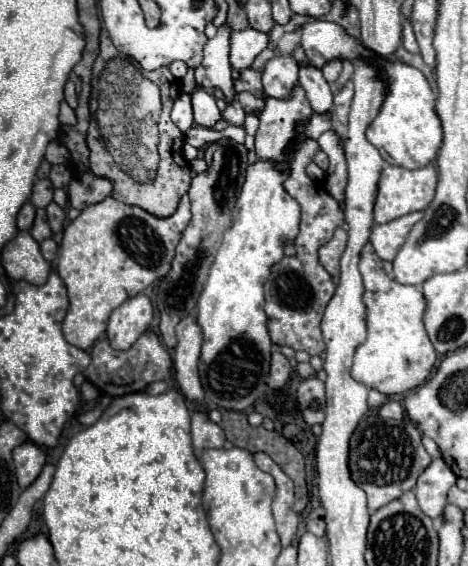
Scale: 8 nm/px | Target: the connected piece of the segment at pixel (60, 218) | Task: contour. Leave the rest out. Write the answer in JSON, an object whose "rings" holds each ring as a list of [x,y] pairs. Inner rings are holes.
{"rings":[[[50,202],[48,208],[46,208],[46,212],[48,212],[48,224],[50,224],[52,232],[54,232],[54,234],[62,232],[62,230],[64,230],[64,222],[66,222],[64,210],[62,210],[56,202]]]}

